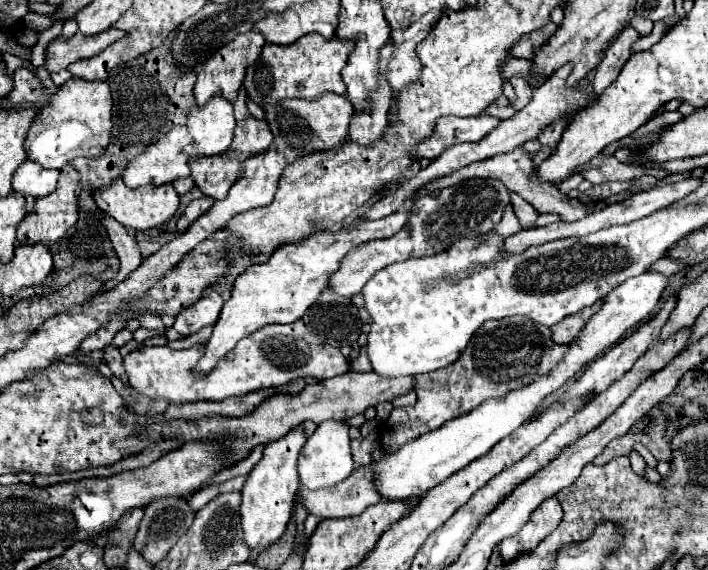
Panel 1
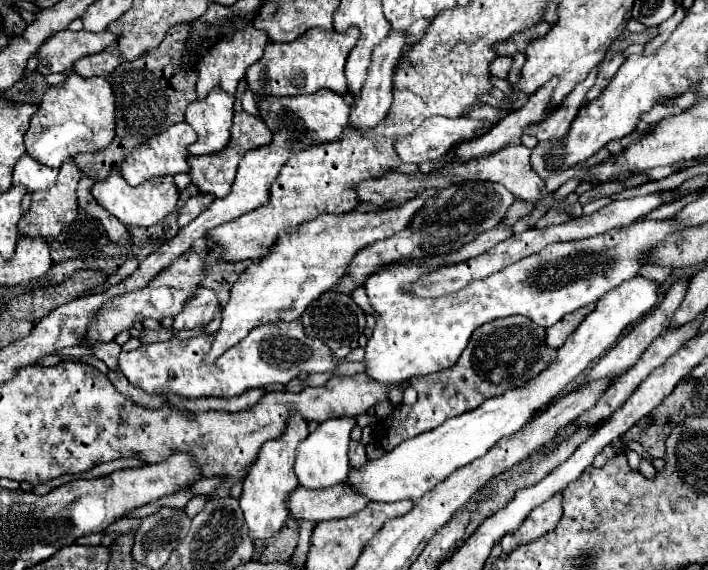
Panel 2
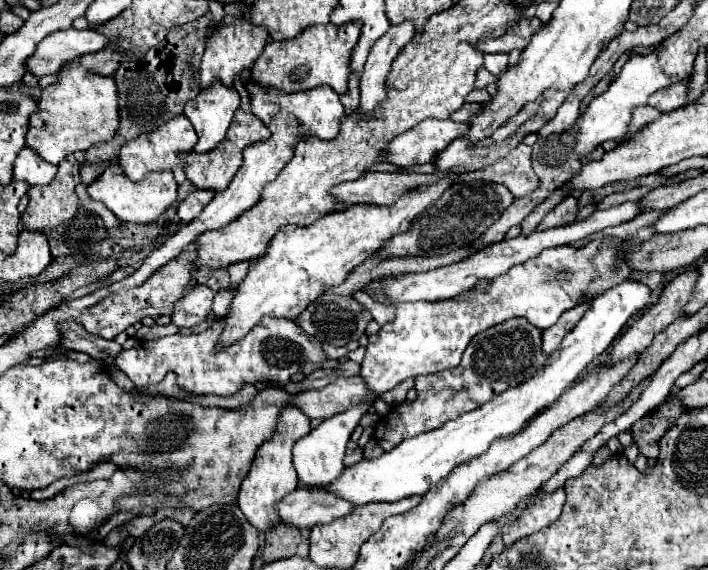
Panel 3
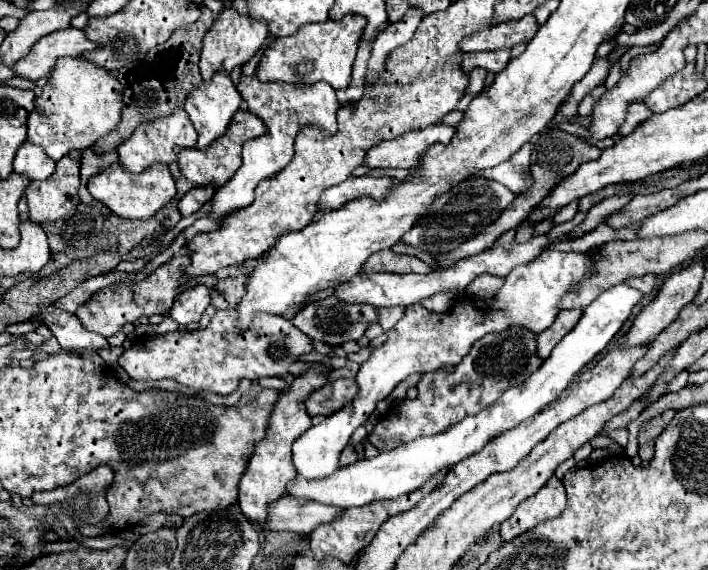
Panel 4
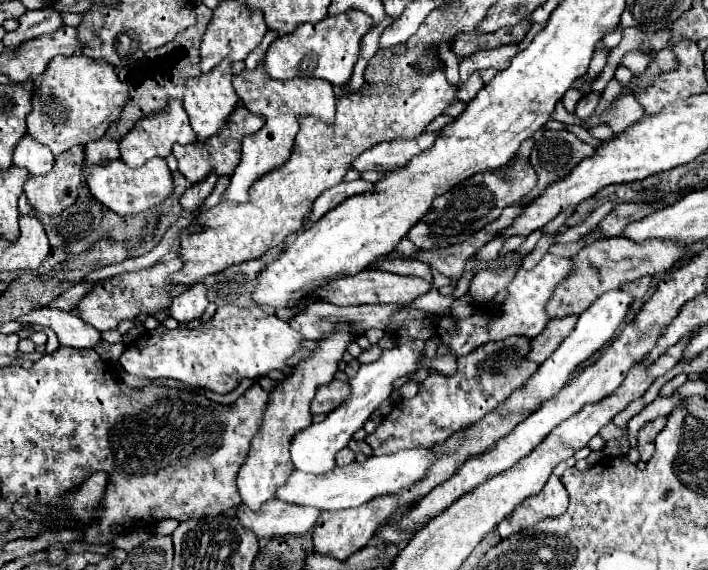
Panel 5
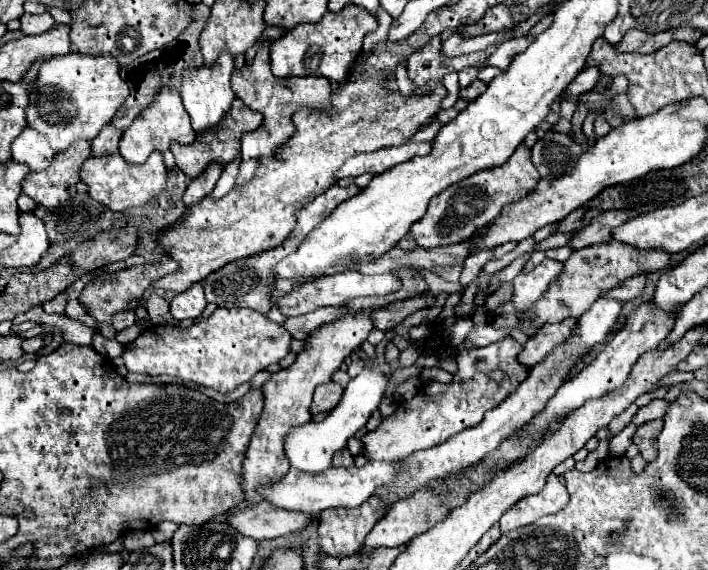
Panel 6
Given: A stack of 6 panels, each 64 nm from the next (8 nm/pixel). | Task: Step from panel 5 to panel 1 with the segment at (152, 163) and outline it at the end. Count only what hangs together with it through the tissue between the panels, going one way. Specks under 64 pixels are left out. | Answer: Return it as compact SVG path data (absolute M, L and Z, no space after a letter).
M120 178L114 180L110 186L98 188L94 194L98 210L110 214L116 218L122 226L132 228L132 230L148 230L164 224L168 218L174 216L178 210L178 194L172 186L172 182L166 182L164 186L140 186L140 188L128 188Z

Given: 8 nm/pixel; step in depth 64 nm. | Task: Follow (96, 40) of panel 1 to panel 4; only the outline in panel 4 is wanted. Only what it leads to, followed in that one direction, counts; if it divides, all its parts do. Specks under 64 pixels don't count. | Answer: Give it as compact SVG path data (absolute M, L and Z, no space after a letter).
M68 26L64 30L58 30L58 32L52 32L44 38L40 38L40 42L36 42L32 46L32 50L24 58L20 58L20 62L16 62L12 66L12 70L16 76L34 82L38 78L48 76L60 56L76 58L94 48L96 48L96 44L90 42L88 38L84 38L82 30Z

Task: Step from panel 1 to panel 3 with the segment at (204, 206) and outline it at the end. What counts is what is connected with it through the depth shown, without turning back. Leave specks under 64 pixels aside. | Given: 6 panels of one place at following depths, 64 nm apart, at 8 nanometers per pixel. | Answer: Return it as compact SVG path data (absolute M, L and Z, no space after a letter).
M194 190L190 192L178 206L178 216L184 224L188 224L190 220L194 220L206 204L210 204L210 200L214 198L214 192L212 190Z

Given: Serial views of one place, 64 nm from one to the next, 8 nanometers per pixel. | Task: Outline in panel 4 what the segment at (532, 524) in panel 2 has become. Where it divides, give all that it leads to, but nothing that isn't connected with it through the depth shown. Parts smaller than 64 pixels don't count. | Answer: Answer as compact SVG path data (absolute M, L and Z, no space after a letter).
M552 476L546 486L536 492L532 498L526 498L516 512L500 524L500 536L504 542L516 538L518 534L538 526L548 518L556 518L566 508L566 490L562 482Z

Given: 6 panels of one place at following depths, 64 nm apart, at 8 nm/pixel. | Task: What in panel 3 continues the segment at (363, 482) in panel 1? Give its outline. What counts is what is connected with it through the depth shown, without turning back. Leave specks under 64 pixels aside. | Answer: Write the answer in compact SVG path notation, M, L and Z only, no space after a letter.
M296 488L278 502L280 522L296 528L314 528L318 524L330 524L336 518L350 514L352 504L336 500L322 490Z

